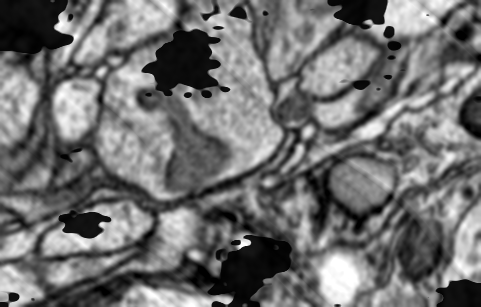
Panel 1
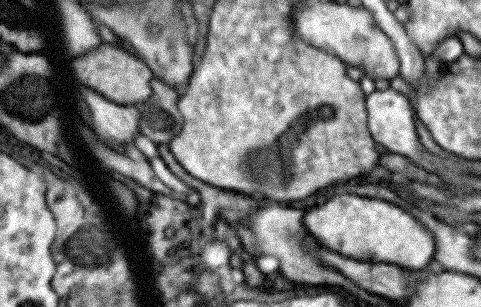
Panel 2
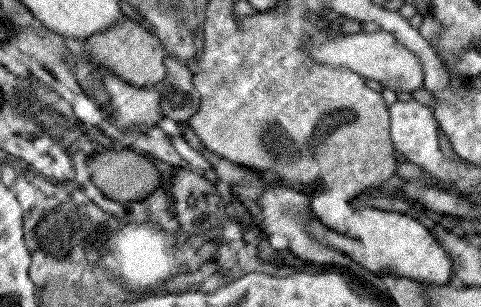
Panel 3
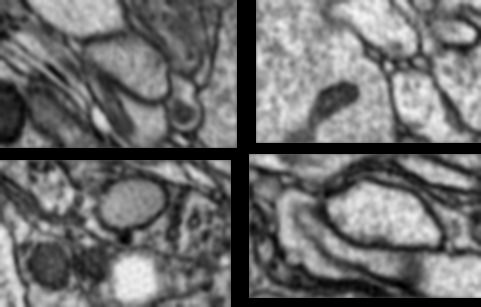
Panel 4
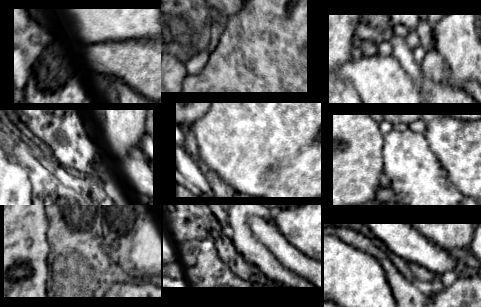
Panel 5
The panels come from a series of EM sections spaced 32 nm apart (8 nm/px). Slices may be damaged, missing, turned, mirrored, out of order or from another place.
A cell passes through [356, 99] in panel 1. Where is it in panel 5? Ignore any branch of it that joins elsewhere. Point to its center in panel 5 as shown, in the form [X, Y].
[124, 123]

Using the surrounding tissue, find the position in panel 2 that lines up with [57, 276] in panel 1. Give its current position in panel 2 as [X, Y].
[403, 289]

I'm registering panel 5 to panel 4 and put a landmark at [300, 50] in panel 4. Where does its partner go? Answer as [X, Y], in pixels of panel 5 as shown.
[274, 77]

